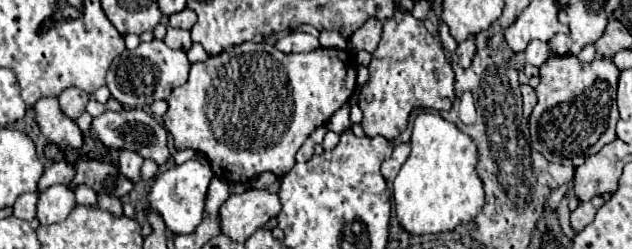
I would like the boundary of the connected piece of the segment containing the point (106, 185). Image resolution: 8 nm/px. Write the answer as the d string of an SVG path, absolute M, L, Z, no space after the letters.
M96 159L78 161L76 175L70 183L70 189L74 189L80 183L90 185L96 193L108 193L116 197L130 193L134 187L130 179L124 179L124 175L120 175L120 169L116 165L106 161L96 161Z

